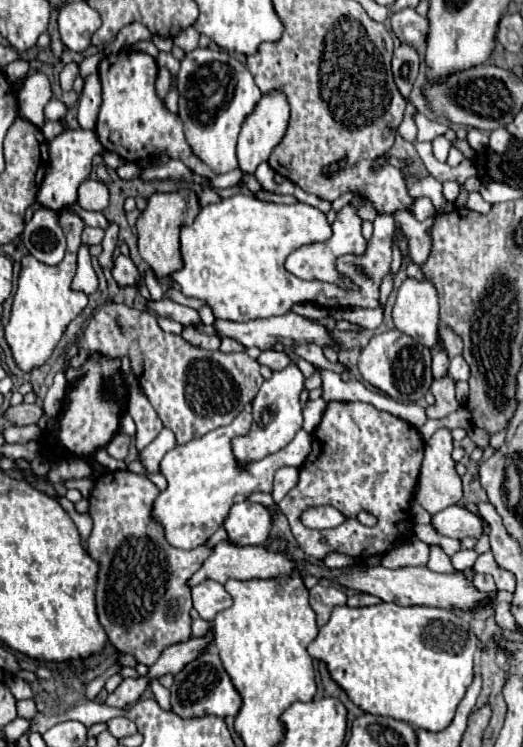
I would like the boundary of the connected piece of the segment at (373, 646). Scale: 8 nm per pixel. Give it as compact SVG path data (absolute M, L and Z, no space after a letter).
M380 603L358 609L348 605L334 607L330 621L320 627L318 637L308 645L308 653L326 665L330 677L364 713L394 717L426 731L442 731L454 719L456 705L472 683L476 645L478 637L474 635L468 619L448 609Z

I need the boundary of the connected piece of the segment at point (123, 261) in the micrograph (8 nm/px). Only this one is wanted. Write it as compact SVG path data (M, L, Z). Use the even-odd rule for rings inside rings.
M118 255L114 259L114 269L112 269L114 279L118 281L120 287L128 287L128 285L136 285L140 279L140 271L136 269L136 265L132 263L130 257L126 255Z

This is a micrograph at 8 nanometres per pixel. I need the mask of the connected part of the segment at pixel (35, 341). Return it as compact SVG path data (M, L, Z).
M60 211L60 227L64 229L68 239L66 257L62 259L62 263L54 267L36 261L32 255L26 255L22 259L22 269L18 277L18 289L14 293L10 321L4 327L4 337L10 345L12 357L18 369L22 369L24 373L30 373L32 369L44 365L50 359L68 323L76 319L82 313L82 309L88 305L88 297L84 293L76 293L70 289L72 277L76 273L76 253L78 253L78 247L82 245L80 235L82 235L84 223L80 217L68 211Z

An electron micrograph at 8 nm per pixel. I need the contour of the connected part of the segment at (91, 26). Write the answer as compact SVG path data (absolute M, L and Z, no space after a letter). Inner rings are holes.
M72 1L60 9L58 27L62 43L72 51L82 53L90 47L90 39L100 27L100 15L86 1Z

